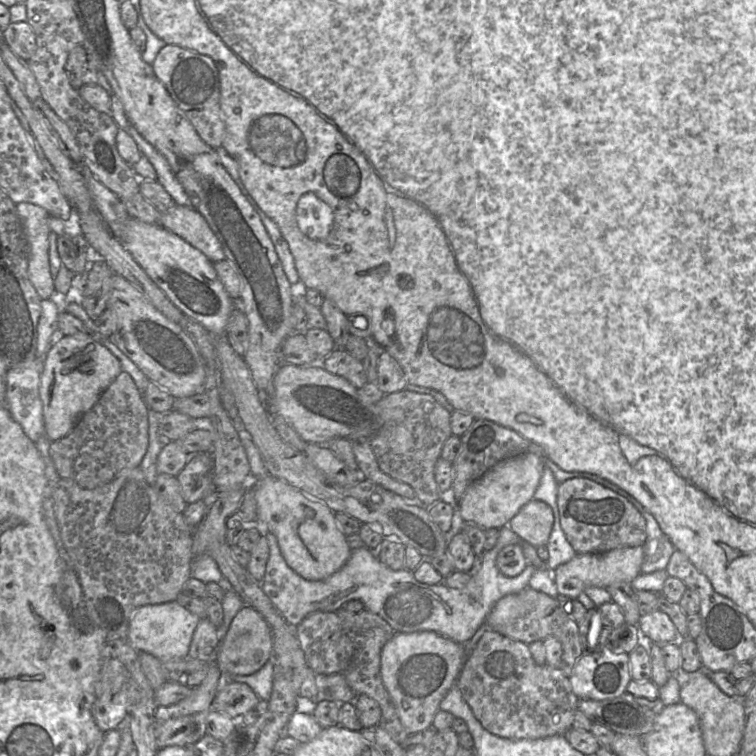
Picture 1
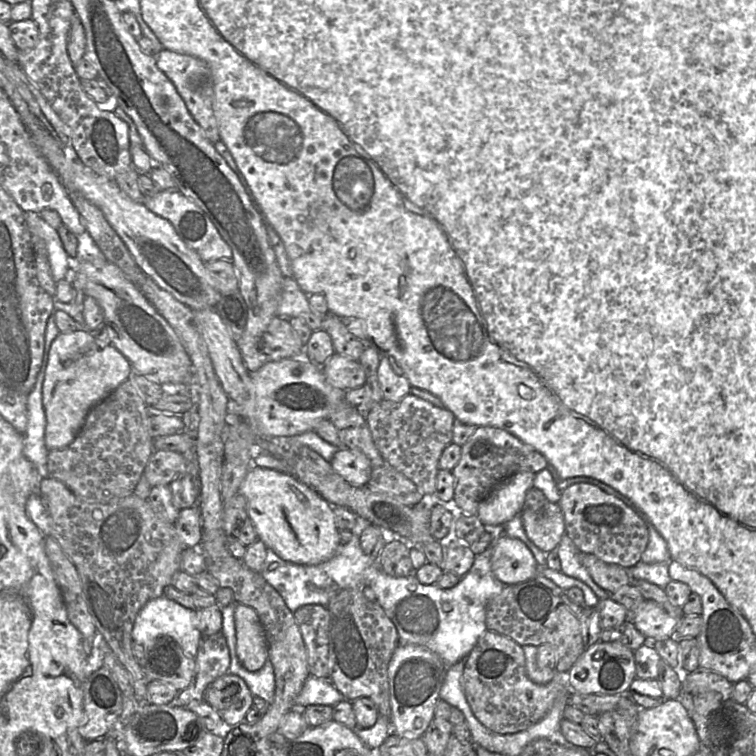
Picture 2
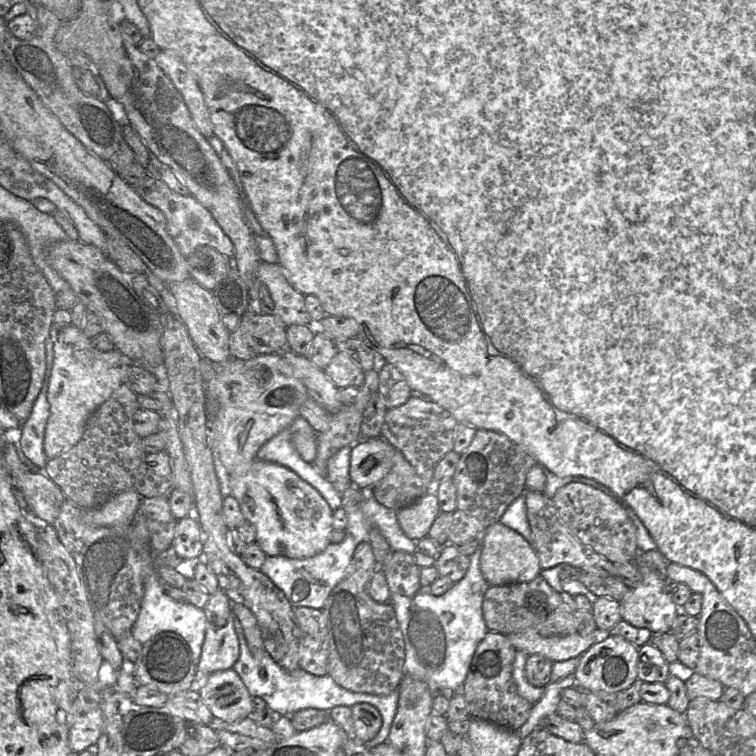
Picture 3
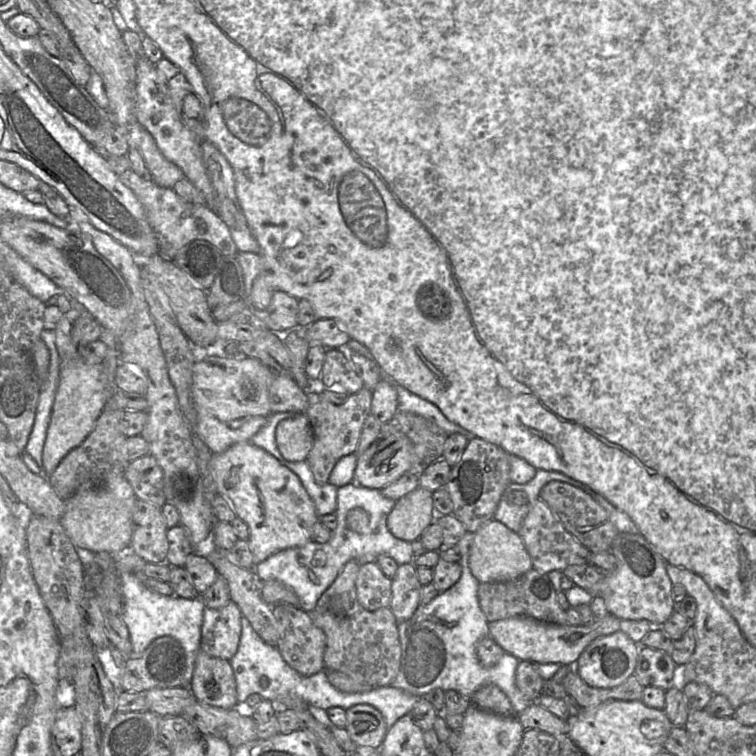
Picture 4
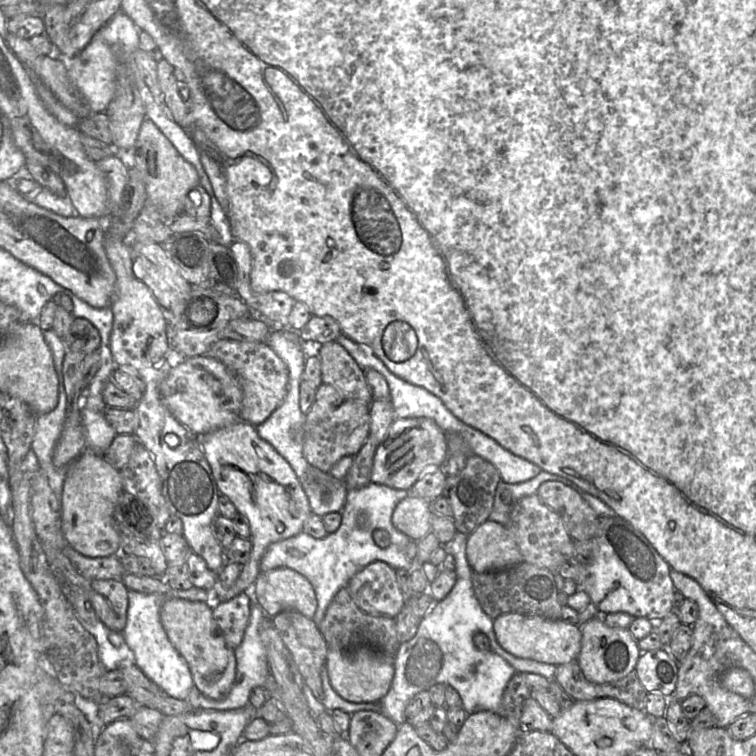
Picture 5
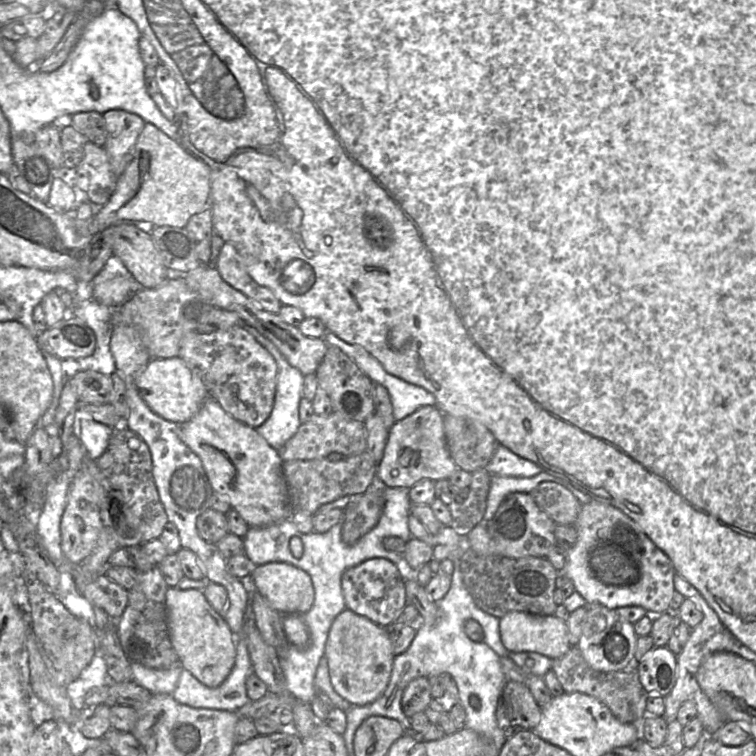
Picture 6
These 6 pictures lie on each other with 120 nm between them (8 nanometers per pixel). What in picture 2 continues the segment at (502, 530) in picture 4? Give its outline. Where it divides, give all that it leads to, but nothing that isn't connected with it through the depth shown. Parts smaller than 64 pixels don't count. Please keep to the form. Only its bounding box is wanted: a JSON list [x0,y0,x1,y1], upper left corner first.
[491,536,538,585]

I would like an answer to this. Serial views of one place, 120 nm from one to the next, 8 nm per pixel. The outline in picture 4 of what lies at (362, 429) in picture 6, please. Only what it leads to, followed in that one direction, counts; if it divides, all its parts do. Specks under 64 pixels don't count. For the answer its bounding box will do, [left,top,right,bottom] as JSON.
[306,387,372,485]

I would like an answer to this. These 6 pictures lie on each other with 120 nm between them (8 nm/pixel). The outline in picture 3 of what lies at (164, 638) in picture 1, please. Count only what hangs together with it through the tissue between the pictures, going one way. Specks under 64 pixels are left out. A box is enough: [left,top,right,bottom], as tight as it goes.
[131,566,207,665]

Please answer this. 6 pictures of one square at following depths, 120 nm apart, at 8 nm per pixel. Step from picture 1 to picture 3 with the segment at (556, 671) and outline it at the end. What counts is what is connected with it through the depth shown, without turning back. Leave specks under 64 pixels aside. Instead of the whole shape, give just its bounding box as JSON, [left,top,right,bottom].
[461,631,534,731]

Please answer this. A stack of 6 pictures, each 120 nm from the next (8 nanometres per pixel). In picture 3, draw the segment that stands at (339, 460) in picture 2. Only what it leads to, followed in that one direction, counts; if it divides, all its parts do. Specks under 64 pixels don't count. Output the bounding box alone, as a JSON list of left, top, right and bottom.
[349,437,393,490]

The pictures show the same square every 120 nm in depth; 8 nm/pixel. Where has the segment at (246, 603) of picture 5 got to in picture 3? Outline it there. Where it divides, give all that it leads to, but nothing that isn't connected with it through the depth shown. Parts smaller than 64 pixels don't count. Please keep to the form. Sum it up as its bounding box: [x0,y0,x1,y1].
[189,612,240,692]

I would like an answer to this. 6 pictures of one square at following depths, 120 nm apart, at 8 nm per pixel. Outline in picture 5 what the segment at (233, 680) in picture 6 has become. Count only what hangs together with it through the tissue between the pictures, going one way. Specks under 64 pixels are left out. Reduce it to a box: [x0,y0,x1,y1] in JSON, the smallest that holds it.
[186,587,270,710]

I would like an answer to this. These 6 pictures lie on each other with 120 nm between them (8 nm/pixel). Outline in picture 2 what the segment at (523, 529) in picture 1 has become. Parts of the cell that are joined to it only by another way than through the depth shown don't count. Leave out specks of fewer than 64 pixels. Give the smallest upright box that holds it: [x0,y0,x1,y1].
[521,502,565,552]

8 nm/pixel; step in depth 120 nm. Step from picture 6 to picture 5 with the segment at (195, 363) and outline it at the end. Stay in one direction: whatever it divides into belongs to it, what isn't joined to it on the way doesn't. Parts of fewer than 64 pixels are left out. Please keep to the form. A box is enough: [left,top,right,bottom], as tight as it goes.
[206,338,288,426]

